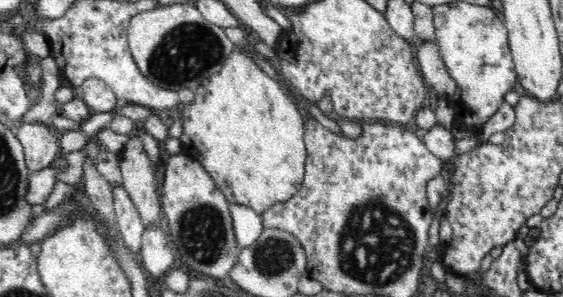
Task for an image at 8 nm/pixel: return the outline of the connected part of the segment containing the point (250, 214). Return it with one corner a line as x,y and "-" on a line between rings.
229,204
229,211
239,250
246,246
254,246
265,228
262,224
262,217
251,208
240,204

